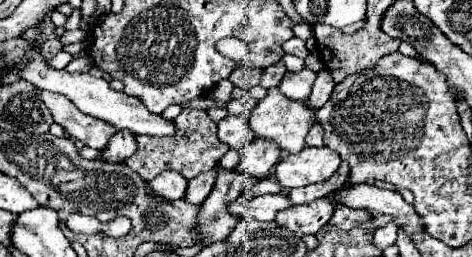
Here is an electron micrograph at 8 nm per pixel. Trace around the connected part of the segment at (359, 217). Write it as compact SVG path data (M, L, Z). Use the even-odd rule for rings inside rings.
M332 200L332 204L336 210L334 210L334 216L330 218L328 226L336 226L340 230L352 230L354 226L362 226L372 217L366 209L351 209L334 200Z

